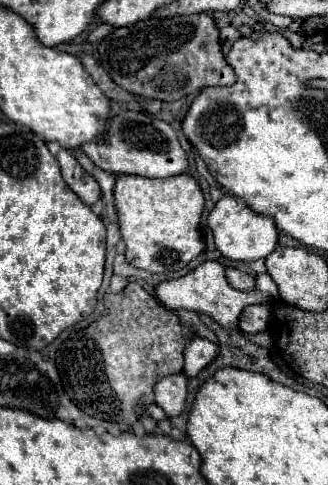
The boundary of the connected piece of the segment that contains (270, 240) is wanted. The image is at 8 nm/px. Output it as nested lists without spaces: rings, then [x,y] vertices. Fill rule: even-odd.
[[[221,197],[213,211],[207,217],[207,225],[213,231],[213,239],[217,249],[221,251],[221,255],[225,259],[231,261],[255,261],[255,259],[263,259],[269,253],[273,253],[273,249],[277,247],[277,229],[273,225],[273,221],[269,217],[261,217],[257,213],[253,213],[243,201],[235,199],[235,197]]]

